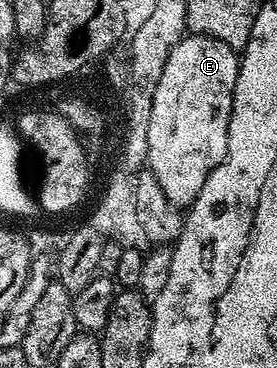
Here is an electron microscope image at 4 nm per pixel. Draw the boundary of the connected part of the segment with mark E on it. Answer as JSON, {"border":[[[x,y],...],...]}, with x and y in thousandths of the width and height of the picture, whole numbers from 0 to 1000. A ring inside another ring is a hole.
{"border":[[[682,90],[671,92],[664,106],[646,111],[646,122],[632,122],[632,133],[617,133],[617,155],[603,155],[603,177],[588,177],[588,209],[574,209],[574,231],[560,231],[545,318],[531,340],[531,394],[538,397],[531,454],[534,462],[560,470],[560,492],[574,492],[574,514],[588,514],[588,524],[603,524],[603,546],[617,546],[643,568],[668,568],[697,554],[704,535],[718,535],[718,514],[733,514],[733,492],[747,492],[755,470],[812,435],[819,372],[827,370],[827,321],[834,318],[834,285],[841,283],[841,245],[856,217],[859,168],[859,141],[834,136],[805,111],[765,106],[755,95]]]}

